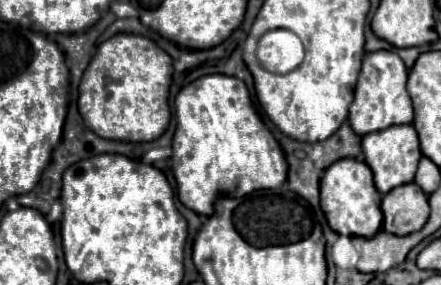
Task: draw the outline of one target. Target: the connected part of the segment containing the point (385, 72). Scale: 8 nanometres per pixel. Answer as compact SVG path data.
M390 50L368 52L362 62L362 72L356 84L354 102L350 106L348 122L352 130L364 136L394 124L412 124L414 112L412 112L412 100L410 100L406 82L408 82L408 68L404 66L402 58L396 52L390 52Z

